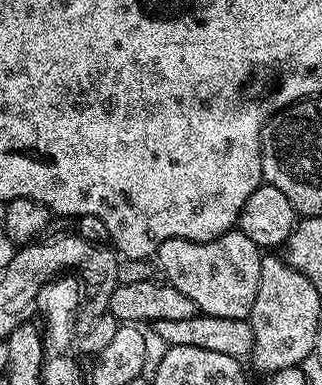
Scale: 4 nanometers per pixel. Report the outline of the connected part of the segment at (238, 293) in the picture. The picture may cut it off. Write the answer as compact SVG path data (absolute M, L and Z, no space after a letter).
M237 229L225 231L218 239L197 243L187 239L169 239L158 246L156 262L164 276L165 282L172 284L184 297L192 297L192 305L196 305L203 315L212 317L236 317L249 319L250 310L256 301L256 289L260 285L260 265L263 252L249 237Z

